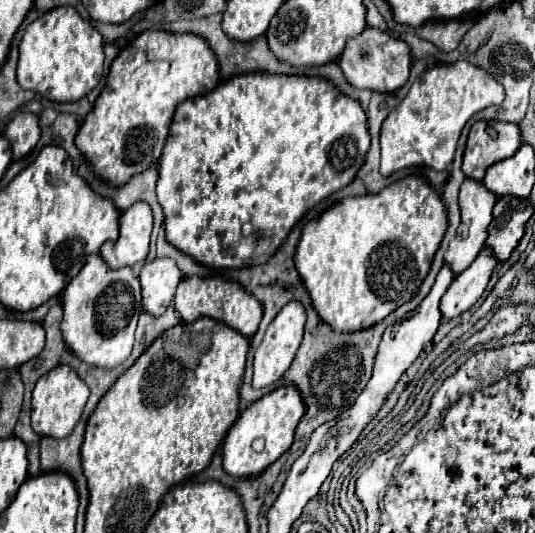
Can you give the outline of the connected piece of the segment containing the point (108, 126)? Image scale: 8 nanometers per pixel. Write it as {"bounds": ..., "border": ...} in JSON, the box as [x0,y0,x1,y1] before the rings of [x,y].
{"bounds":[76,30,220,186],"border":[[[146,30],[130,46],[126,46],[112,62],[106,86],[102,88],[94,104],[94,110],[84,118],[76,134],[76,146],[88,160],[92,172],[104,184],[124,186],[132,176],[142,174],[144,170],[148,170],[158,162],[164,142],[168,138],[176,106],[186,98],[194,98],[214,90],[218,80],[220,80],[218,62],[214,58],[214,52],[206,46],[206,42],[202,42],[202,38],[194,34],[170,34],[162,30]]]}

